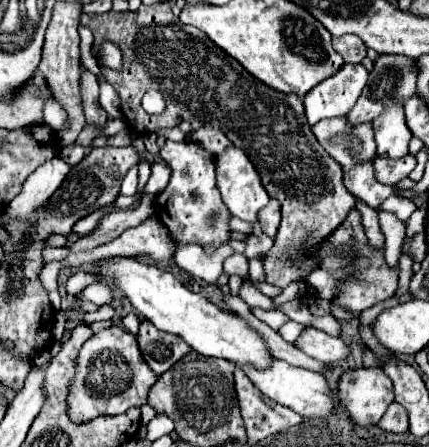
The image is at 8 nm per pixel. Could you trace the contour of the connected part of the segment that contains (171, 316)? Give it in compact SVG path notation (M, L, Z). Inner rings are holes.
M134 259L106 261L96 273L104 279L112 279L116 287L126 293L130 303L144 319L154 323L160 331L182 337L196 353L204 357L226 359L234 365L252 365L256 369L270 367L272 353L256 329L252 329L236 313L228 309L220 309L202 295L192 293L172 273L152 265L138 263Z

